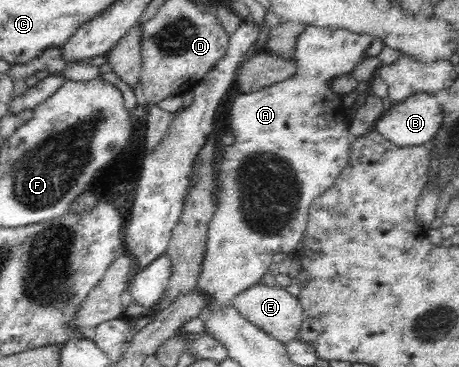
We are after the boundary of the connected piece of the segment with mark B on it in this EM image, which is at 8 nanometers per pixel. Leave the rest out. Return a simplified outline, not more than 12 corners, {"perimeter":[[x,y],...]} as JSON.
{"perimeter":[[432,93],[393,104],[374,129],[399,147],[427,145],[443,108]]}

